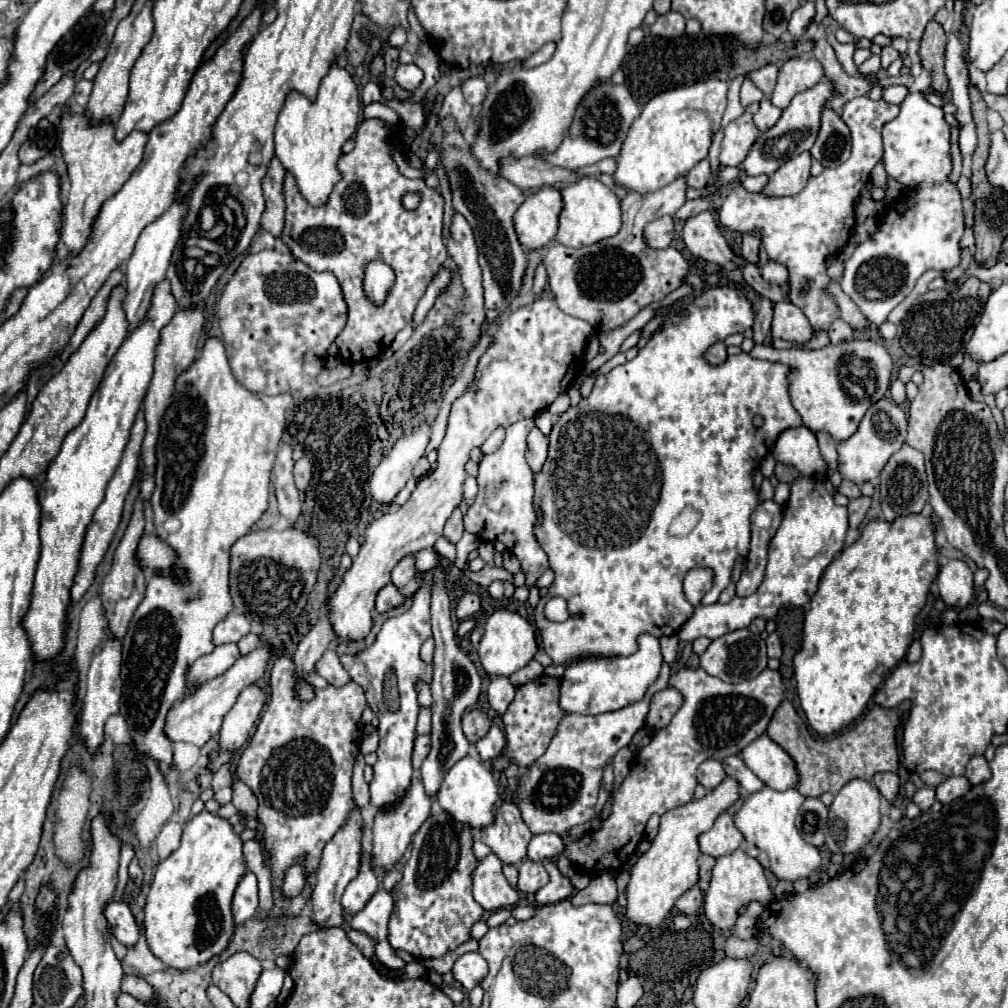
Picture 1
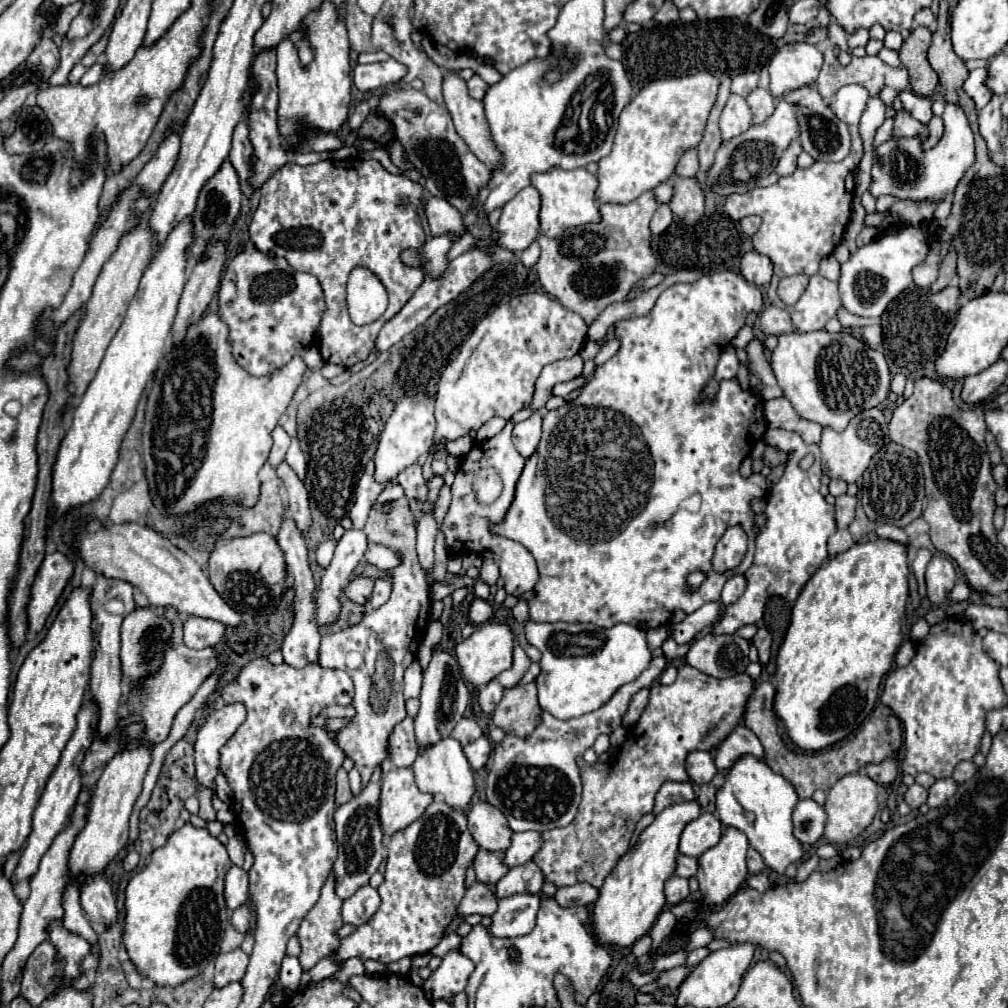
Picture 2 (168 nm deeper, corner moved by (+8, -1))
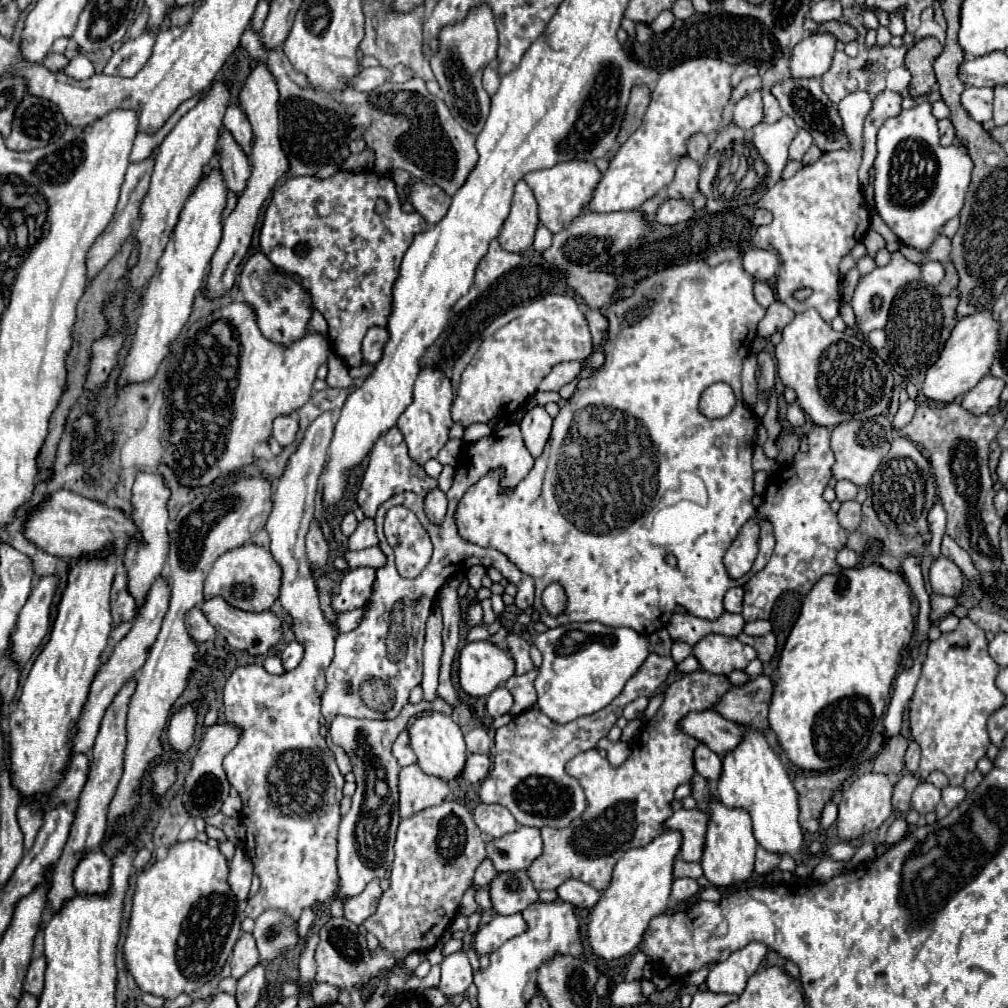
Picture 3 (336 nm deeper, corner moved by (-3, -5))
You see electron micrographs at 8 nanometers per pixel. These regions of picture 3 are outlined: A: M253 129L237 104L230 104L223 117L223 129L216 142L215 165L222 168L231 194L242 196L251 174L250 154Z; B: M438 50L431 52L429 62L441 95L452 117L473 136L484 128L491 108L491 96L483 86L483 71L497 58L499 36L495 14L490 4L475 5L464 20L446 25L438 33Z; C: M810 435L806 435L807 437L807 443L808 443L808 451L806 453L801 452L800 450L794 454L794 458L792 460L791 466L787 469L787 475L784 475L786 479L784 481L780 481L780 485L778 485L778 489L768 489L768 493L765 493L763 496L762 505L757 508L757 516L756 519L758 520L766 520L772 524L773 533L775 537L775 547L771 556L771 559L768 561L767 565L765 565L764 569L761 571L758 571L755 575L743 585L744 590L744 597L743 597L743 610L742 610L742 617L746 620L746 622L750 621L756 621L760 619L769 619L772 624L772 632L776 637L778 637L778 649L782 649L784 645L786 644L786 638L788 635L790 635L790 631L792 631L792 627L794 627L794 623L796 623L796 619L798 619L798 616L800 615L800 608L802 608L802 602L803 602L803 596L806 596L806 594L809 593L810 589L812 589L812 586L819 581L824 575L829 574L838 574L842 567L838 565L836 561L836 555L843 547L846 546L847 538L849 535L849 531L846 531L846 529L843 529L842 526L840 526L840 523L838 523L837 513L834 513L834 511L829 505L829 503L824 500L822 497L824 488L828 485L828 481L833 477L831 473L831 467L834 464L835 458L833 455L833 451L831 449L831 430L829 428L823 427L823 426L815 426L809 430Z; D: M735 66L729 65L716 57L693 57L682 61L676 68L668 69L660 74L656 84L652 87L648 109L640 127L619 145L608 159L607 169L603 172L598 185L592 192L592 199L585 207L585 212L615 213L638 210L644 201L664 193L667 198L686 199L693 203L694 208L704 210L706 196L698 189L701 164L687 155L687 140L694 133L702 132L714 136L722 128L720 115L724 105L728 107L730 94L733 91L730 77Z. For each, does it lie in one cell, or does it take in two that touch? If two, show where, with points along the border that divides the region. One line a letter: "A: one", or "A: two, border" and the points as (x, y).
A: two, border (223, 128), (236, 141), (249, 155)
B: one
C: two, border (802, 596), (797, 591), (785, 591), (775, 601), (771, 608), (769, 619)
D: two, border (686, 154), (679, 159), (672, 174), (672, 179), (664, 187), (663, 192)

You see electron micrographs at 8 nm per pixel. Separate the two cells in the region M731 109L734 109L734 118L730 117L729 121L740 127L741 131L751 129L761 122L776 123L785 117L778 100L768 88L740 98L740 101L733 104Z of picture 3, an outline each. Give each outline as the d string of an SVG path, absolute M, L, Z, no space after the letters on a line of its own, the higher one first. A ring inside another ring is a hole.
M764 89L762 90L762 100L763 100L763 122L764 123L776 123L776 121L779 121L779 119L782 119L782 117L785 117L785 113L782 112L782 108L780 108L779 102L772 95L771 90Z
M757 90L749 93L747 97L740 98L740 101L731 106L731 109L734 109L734 118L730 117L729 121L740 127L741 131L763 122L762 95L762 90Z

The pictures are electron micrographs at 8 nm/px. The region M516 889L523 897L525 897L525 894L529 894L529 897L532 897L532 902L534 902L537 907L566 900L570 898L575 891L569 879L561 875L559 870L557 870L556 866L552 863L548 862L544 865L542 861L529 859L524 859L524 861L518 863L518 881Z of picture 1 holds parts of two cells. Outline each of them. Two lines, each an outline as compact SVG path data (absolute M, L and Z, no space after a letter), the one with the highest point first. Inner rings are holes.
M524 859L518 863L518 881L517 891L521 896L529 894L529 897L534 896L539 888L546 886L550 880L550 876L542 861L533 861Z
M548 862L545 868L550 876L550 880L546 886L539 888L534 896L532 896L532 902L534 902L537 907L566 900L570 898L575 891L569 879L561 875L556 866Z

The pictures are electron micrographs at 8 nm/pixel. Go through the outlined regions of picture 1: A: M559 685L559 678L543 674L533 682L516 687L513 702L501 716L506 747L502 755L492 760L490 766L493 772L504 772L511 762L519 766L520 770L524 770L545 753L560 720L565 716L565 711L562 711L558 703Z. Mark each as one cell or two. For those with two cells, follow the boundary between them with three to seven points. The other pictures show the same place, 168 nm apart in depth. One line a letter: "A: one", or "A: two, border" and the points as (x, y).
A: one

